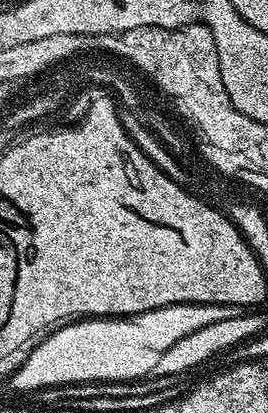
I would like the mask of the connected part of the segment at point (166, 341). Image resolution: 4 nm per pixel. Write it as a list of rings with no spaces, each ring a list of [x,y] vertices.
[[[184,302],[163,310],[118,317],[121,326],[87,326],[83,320],[77,320],[72,324],[54,329],[49,337],[44,338],[34,350],[28,353],[23,377],[33,382],[37,390],[41,390],[60,388],[59,386],[65,386],[68,382],[121,382],[124,378],[141,378],[144,374],[149,376],[153,374],[155,360],[159,360],[159,356],[163,356],[167,348],[174,346],[180,338],[187,336],[192,330],[198,330],[200,326],[205,325],[207,319],[210,322],[231,320],[238,318],[242,313],[240,306],[220,306],[218,302]]]

